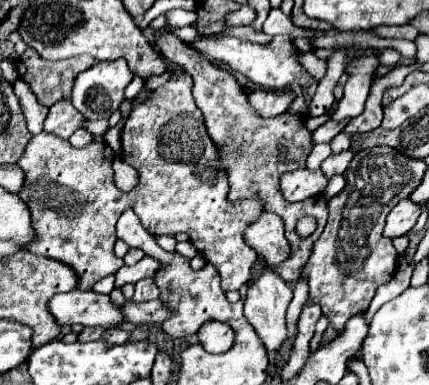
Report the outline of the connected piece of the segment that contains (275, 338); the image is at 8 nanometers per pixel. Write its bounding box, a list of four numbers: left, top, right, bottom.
[244,257,292,359]

